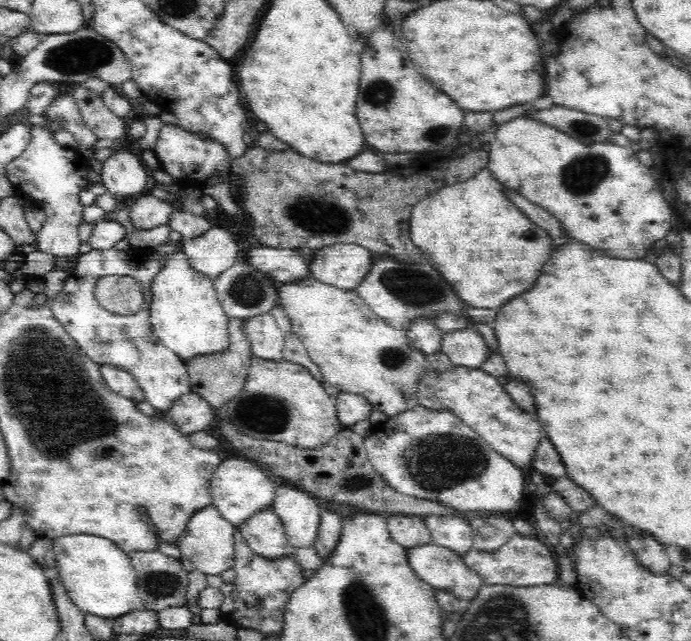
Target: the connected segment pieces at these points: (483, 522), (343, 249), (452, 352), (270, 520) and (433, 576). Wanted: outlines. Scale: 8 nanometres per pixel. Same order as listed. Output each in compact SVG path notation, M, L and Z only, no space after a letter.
M492 513L485 518L474 517L469 523L473 531L472 546L476 550L498 550L518 533L513 521L506 518L503 513Z
M334 244L314 250L308 275L324 284L352 290L370 272L373 252L357 244Z
M463 328L443 334L441 352L454 365L480 369L484 360L488 360L490 348L484 338L474 328Z
M268 508L253 514L248 520L238 525L248 546L264 557L274 559L290 554L291 544L284 530L284 525L274 509Z
M434 542L409 548L407 561L420 580L435 589L452 593L460 599L473 599L484 585L481 576L463 561L462 554Z

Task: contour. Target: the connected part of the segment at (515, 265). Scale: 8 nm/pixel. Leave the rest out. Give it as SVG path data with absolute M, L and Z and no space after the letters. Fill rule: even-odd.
M487 166L464 181L464 184L460 182L456 186L440 188L434 195L419 202L412 210L410 218L410 239L422 250L424 256L428 256L438 266L444 280L452 284L456 296L466 306L472 308L496 308L532 288L554 248L552 238L540 226L532 224L510 200L506 200L502 184L494 180L494 175ZM482 242L484 242L484 258L470 260L470 254L478 252Z

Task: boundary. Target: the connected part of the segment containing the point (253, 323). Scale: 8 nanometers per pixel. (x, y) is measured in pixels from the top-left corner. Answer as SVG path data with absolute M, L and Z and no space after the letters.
M264 313L250 319L244 319L242 324L254 357L266 360L282 361L285 333L280 330L272 313Z

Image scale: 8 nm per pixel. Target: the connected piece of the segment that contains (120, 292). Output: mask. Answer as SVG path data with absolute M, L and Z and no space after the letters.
M104 276L95 282L95 297L102 308L114 314L136 314L144 306L144 290L130 276Z

